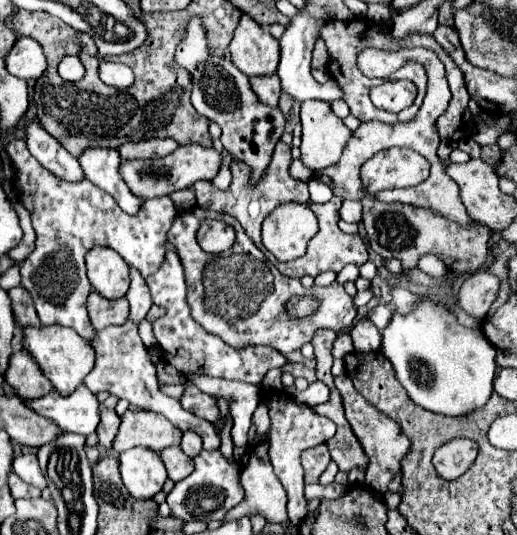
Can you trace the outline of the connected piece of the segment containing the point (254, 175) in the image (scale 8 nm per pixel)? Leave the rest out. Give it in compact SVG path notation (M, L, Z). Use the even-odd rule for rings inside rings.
M191 16L185 38L177 46L175 62L191 74L193 92L191 92L191 104L193 108L209 118L211 122L217 122L223 130L221 142L223 148L237 160L249 166L249 182L255 186L267 172L271 164L271 156L275 150L275 144L279 142L283 130L285 130L285 114L279 106L271 108L263 102L259 102L257 94L251 90L249 76L245 76L239 68L233 66L229 56L217 56L209 50L207 42L207 30L199 16Z

